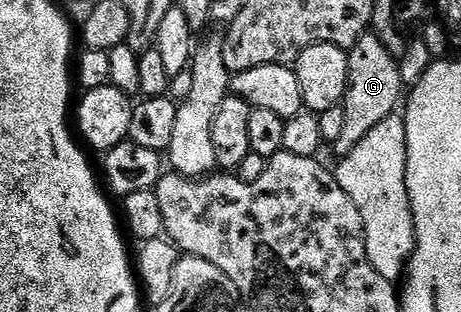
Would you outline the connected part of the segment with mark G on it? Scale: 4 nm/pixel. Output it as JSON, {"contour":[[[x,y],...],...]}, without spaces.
{"contour":[[[372,34],[361,36],[352,48],[348,49],[348,53],[349,85],[343,101],[346,118],[339,140],[331,144],[331,150],[337,158],[351,154],[351,150],[355,150],[355,146],[359,146],[359,142],[363,142],[363,138],[367,138],[367,134],[371,134],[371,130],[375,130],[375,126],[383,122],[383,118],[392,116],[398,111],[403,100],[398,57],[392,56],[387,46],[383,46],[383,42],[379,42],[377,36]]]}

